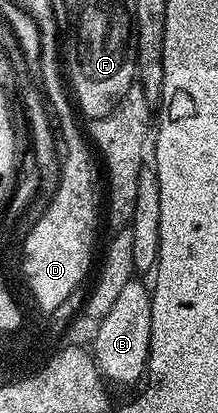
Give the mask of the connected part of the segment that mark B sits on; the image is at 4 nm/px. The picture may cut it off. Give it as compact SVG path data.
M135 277L120 289L112 309L103 319L97 320L98 332L94 335L92 354L94 364L107 384L115 383L118 387L130 387L138 378L147 374L146 362L150 356L150 338L152 337L152 301L151 288L146 287Z

